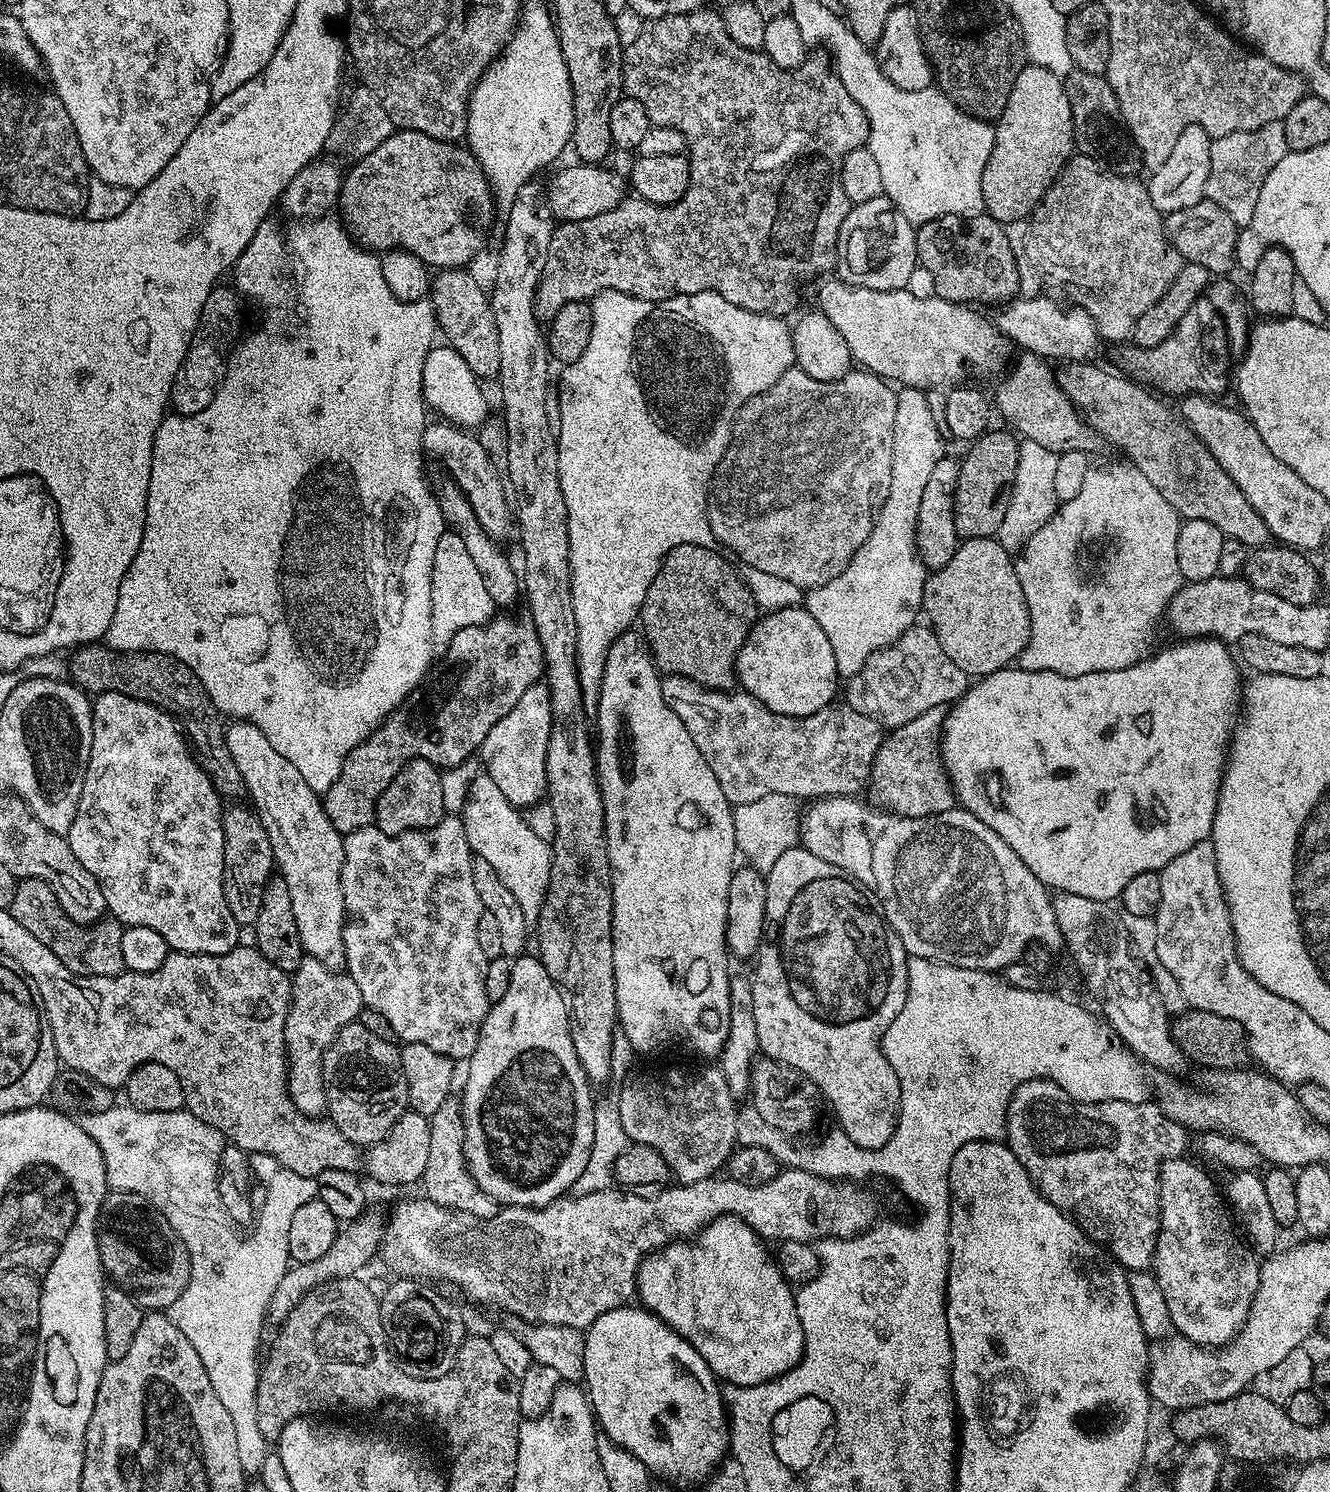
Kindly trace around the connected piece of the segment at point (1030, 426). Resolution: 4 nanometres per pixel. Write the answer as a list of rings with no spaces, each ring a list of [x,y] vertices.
[[[1021,351],[1019,355],[1007,369],[1003,377],[1005,380],[996,388],[994,408],[999,419],[1001,416],[1006,423],[1013,424],[1008,426],[1015,429],[1023,439],[1039,442],[1051,452],[1065,454],[1064,452],[1094,451],[1096,440],[1098,441],[1096,429],[1086,422],[1076,403],[1064,393],[1054,372],[1047,368],[1049,365],[1033,352]]]

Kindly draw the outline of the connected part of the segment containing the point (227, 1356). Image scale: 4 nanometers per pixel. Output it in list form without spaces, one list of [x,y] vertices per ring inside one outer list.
[[[114,1106],[110,1110],[87,1113],[82,1120],[84,1129],[86,1130],[86,1134],[90,1134],[90,1138],[94,1138],[98,1150],[102,1150],[109,1189],[118,1192],[133,1192],[149,1200],[166,1218],[166,1222],[170,1222],[174,1234],[178,1234],[178,1238],[182,1238],[182,1242],[186,1246],[188,1257],[190,1258],[190,1282],[186,1286],[186,1290],[182,1290],[182,1294],[178,1294],[178,1302],[174,1302],[166,1309],[166,1314],[170,1318],[170,1322],[174,1322],[174,1326],[178,1326],[178,1330],[182,1330],[182,1334],[186,1334],[186,1338],[190,1338],[190,1346],[194,1346],[194,1350],[198,1350],[198,1358],[202,1358],[202,1366],[206,1366],[206,1374],[210,1374],[210,1384],[214,1386],[214,1394],[218,1394],[218,1399],[222,1401],[222,1406],[226,1406],[226,1410],[230,1414],[230,1419],[234,1422],[234,1435],[236,1441],[238,1441],[238,1458],[242,1462],[245,1473],[259,1473],[263,1469],[264,1458],[270,1451],[269,1441],[264,1440],[262,1438],[262,1430],[258,1430],[256,1391],[260,1385],[260,1368],[258,1367],[258,1356],[256,1360],[256,1351],[260,1348],[260,1327],[265,1327],[270,1298],[274,1298],[274,1290],[278,1290],[278,1282],[282,1282],[282,1274],[286,1274],[290,1267],[287,1248],[289,1245],[290,1222],[293,1221],[293,1215],[297,1213],[297,1209],[301,1209],[306,1202],[317,1199],[318,1189],[316,1181],[311,1176],[294,1174],[294,1170],[277,1167],[275,1169],[276,1173],[269,1180],[267,1177],[266,1183],[263,1185],[262,1195],[264,1204],[260,1207],[259,1218],[256,1219],[255,1224],[251,1225],[249,1232],[252,1233],[249,1236],[239,1236],[236,1233],[239,1231],[222,1214],[220,1200],[216,1200],[216,1188],[214,1187],[216,1165],[221,1160],[221,1149],[226,1143],[224,1135],[218,1130],[214,1130],[214,1126],[206,1126],[206,1122],[202,1122],[194,1113],[187,1110],[178,1112],[143,1112],[131,1106],[123,1107]]]

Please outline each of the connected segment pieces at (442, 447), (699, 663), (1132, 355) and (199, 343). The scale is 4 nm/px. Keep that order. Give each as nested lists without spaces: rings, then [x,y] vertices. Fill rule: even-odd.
[[[447,422],[429,423],[424,430],[422,441],[423,451],[429,452],[436,460],[444,463],[444,468],[449,477],[456,481],[459,488],[468,497],[470,506],[482,526],[482,530],[493,540],[503,541],[503,536],[514,528],[514,512],[510,507],[510,496],[506,491],[505,481],[502,479],[502,472],[496,469],[492,456],[475,440],[475,435],[469,434],[463,428]]]
[[[693,544],[671,548],[664,557],[664,565],[658,570],[654,582],[650,582],[650,590],[646,590],[638,624],[661,673],[690,678],[705,688],[728,690],[737,683],[736,659],[742,646],[748,641],[750,630],[756,625],[758,609],[756,594],[749,581],[745,577],[744,581],[732,569],[733,561],[727,555],[719,556],[715,550],[717,551],[712,546],[703,548]]]
[[[1227,279],[1217,280],[1220,280],[1217,284],[1216,281],[1209,283],[1204,295],[1197,298],[1186,314],[1182,314],[1182,320],[1164,342],[1158,342],[1158,346],[1153,348],[1137,348],[1131,342],[1121,347],[1125,347],[1120,352],[1120,364],[1125,368],[1121,369],[1129,377],[1147,382],[1153,389],[1161,388],[1175,398],[1220,398],[1227,388],[1229,391],[1230,369],[1234,360],[1228,357],[1228,331],[1231,328],[1236,332],[1243,330],[1246,304],[1242,296],[1240,301],[1235,286],[1224,281]]]
[[[217,286],[212,289],[210,298],[206,298],[206,306],[202,306],[200,321],[194,330],[192,341],[188,343],[186,358],[182,358],[182,366],[172,383],[170,404],[179,415],[198,414],[198,410],[206,410],[216,397],[220,382],[224,379],[226,361],[242,336],[240,327],[244,324],[243,303],[245,304],[245,301],[240,293],[232,286],[228,288]]]

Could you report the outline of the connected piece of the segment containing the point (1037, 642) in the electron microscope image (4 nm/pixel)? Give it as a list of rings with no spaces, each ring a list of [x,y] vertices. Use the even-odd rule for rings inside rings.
[[[1131,463],[1112,464],[1109,468],[1092,468],[1088,477],[1080,484],[1080,489],[1057,507],[1056,513],[1026,542],[1026,546],[1018,553],[1016,560],[1016,573],[1018,582],[1022,582],[1022,594],[1026,594],[1026,606],[1030,610],[1030,638],[1018,661],[1019,667],[1035,672],[1053,672],[1063,676],[1081,676],[1082,674],[1094,674],[1095,672],[1109,672],[1110,670],[1122,670],[1128,668],[1141,657],[1140,647],[1148,640],[1152,627],[1161,623],[1162,617],[1167,613],[1168,604],[1174,598],[1174,594],[1182,587],[1182,577],[1178,566],[1178,538],[1182,518],[1158,494],[1154,486],[1150,486],[1150,478],[1146,478]]]

